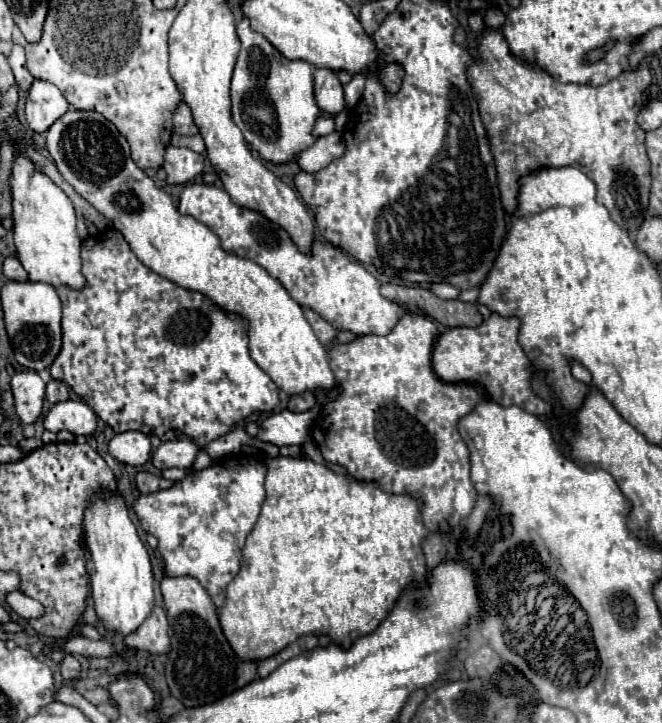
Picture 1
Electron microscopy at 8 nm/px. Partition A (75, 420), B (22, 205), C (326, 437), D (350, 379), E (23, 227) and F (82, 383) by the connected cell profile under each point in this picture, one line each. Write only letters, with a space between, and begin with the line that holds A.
A
B E
C D
F

